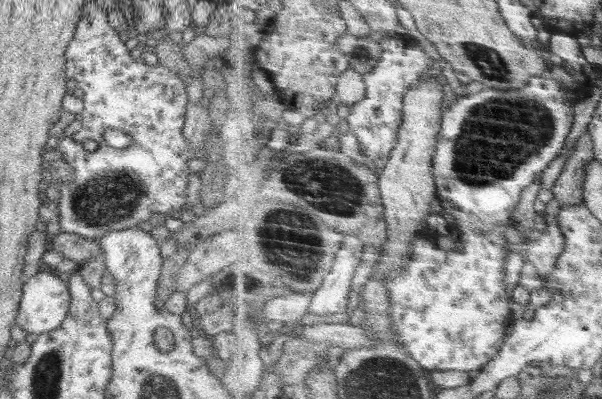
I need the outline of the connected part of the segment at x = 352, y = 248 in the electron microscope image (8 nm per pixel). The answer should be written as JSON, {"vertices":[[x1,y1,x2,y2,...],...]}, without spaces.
{"vertices":[[351,234,346,237,345,247,341,249,336,259,336,265,331,275,325,279,323,286,314,294,313,303,308,313,315,315,335,315,347,311,351,305,351,283,357,275,357,269,365,255,365,241]]}

